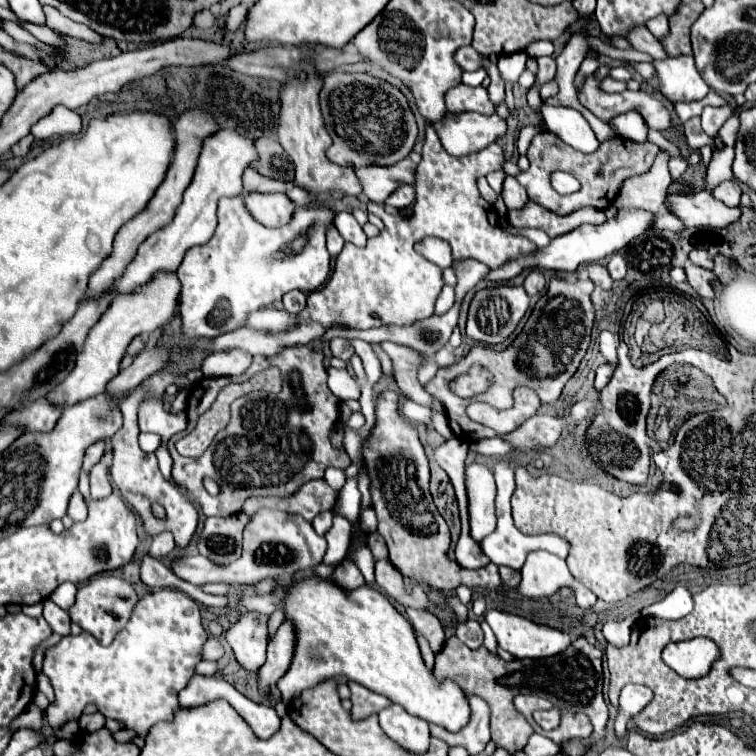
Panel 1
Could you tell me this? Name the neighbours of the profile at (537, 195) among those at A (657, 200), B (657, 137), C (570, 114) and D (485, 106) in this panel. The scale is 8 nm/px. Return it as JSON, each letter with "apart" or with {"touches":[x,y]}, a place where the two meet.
{"A":{"touches":[635,176]},"B":{"touches":[654,143]},"C":{"touches":[570,145]},"D":"apart"}

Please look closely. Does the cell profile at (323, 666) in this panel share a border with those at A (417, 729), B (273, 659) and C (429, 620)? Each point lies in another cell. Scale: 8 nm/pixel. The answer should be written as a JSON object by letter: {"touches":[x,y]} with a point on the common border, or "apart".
{"A":{"touches":[410,712]},"B":{"touches":[293,651]},"C":{"touches":[410,623]}}

